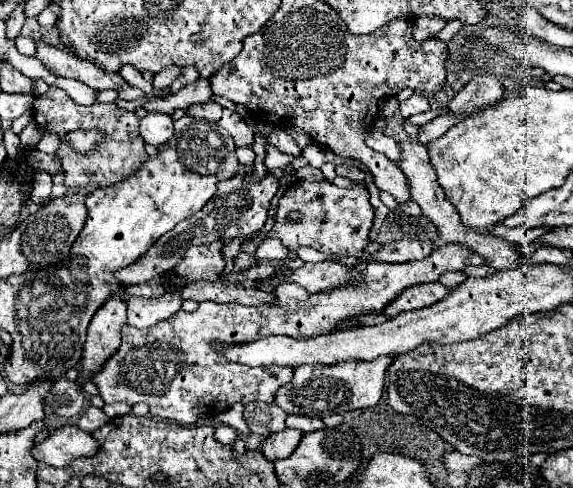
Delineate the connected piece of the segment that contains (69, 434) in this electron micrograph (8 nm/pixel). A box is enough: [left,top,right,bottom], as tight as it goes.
[32,425,98,467]

